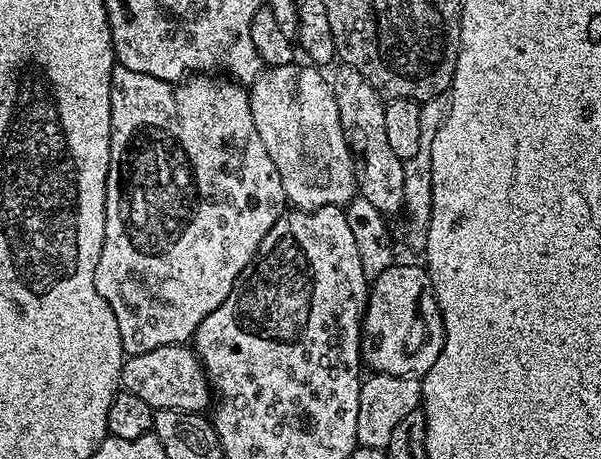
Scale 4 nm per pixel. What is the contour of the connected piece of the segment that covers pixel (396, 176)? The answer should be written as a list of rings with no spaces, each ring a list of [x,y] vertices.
[[[339,66],[336,70],[333,87],[341,130],[355,160],[355,187],[358,195],[367,198],[387,218],[391,218],[394,212],[402,213],[405,198],[404,160],[397,158],[397,153],[389,147],[389,137],[385,130],[384,97],[369,83],[365,74],[361,74],[361,70],[346,66]]]

